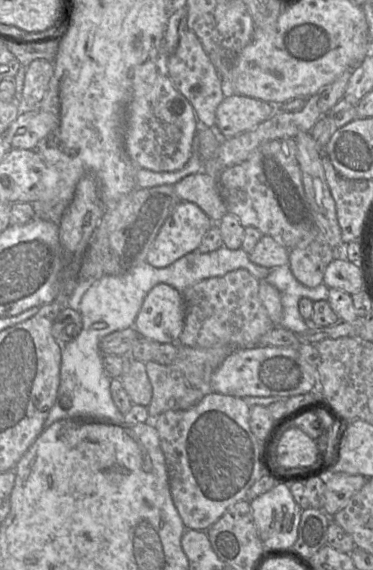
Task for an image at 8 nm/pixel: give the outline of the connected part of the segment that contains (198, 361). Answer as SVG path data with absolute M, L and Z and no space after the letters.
M178 344L177 356L168 365L156 361L145 363L152 385L152 398L147 406L150 419L169 410L186 410L199 403L204 396L212 392L211 376L224 359L237 347L222 345L212 348L194 348Z

